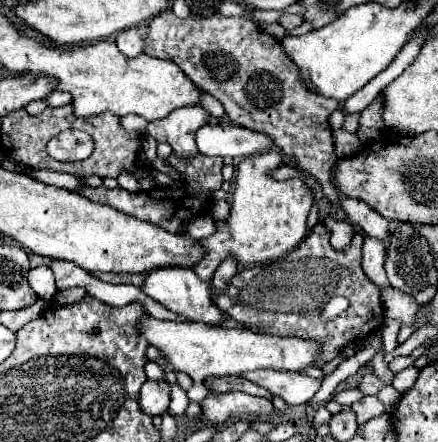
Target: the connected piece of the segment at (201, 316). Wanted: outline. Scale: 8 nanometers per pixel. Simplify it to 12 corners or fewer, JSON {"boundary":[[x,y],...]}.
{"boundary":[[156,268],[142,292],[194,322],[228,318],[192,268]]}

